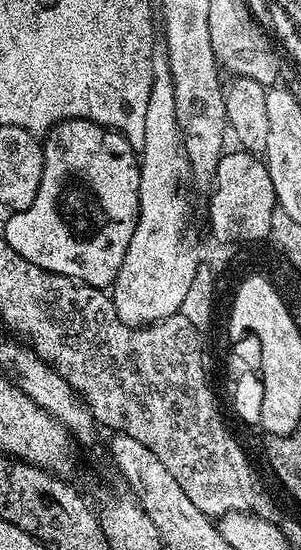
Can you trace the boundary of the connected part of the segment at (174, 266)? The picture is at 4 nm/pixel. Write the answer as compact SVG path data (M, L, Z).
M164 43L153 45L153 77L151 78L151 98L147 102L147 134L143 134L143 146L139 149L139 214L135 234L127 246L123 266L111 285L111 299L115 314L132 328L154 324L163 318L178 315L183 306L183 297L195 278L199 261L185 241L185 227L189 224L189 200L181 187L190 179L189 159L185 157L185 147L181 141L179 118L175 118L175 82L171 82L171 66L167 62L167 50Z

